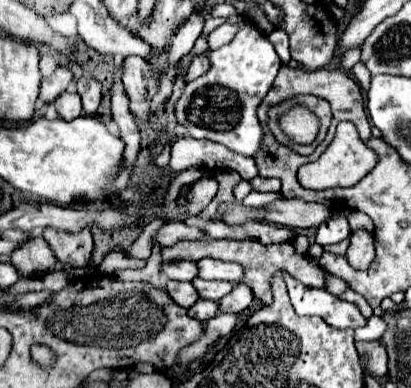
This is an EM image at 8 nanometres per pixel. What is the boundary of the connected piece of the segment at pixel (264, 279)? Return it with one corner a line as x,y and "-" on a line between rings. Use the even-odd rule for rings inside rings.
201,238
193,242
179,242
175,246
163,248
163,262
175,262
175,260
191,260
195,262
197,258
217,258
223,262
237,262
243,266
243,276
241,282
247,284
253,290
253,296
261,300
263,304
271,304
273,296
269,290
269,276
277,270
287,270
295,280
299,280
305,286
311,288
325,288
325,272
321,266
315,266
309,262
307,256
301,256
295,252
293,242
279,242
279,244
261,244
257,240
211,240
211,238

